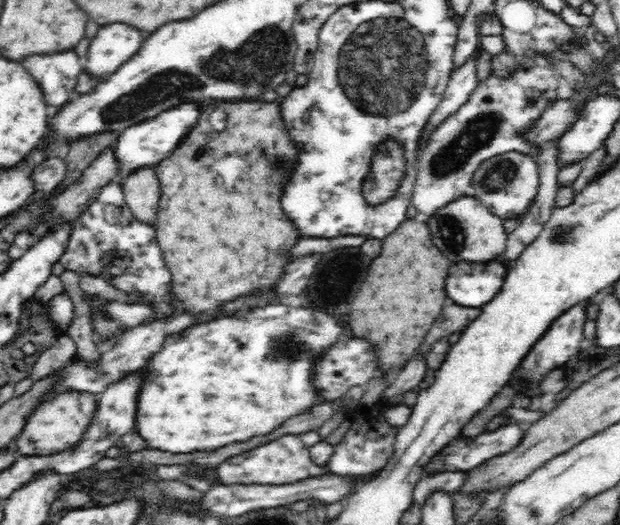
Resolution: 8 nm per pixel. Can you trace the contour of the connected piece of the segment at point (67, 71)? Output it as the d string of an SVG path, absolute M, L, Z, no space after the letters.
M72 52L58 54L34 54L22 60L22 66L30 72L30 76L42 84L42 94L53 110L68 102L74 95L75 84L83 66L82 58Z

